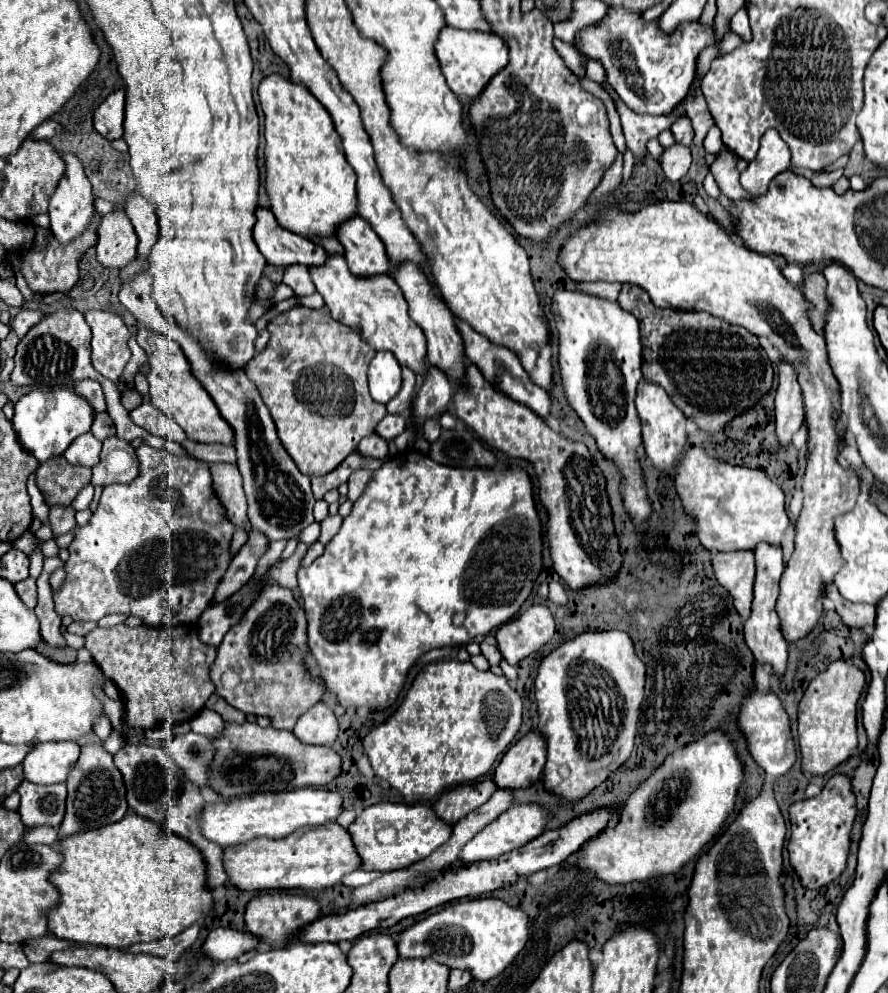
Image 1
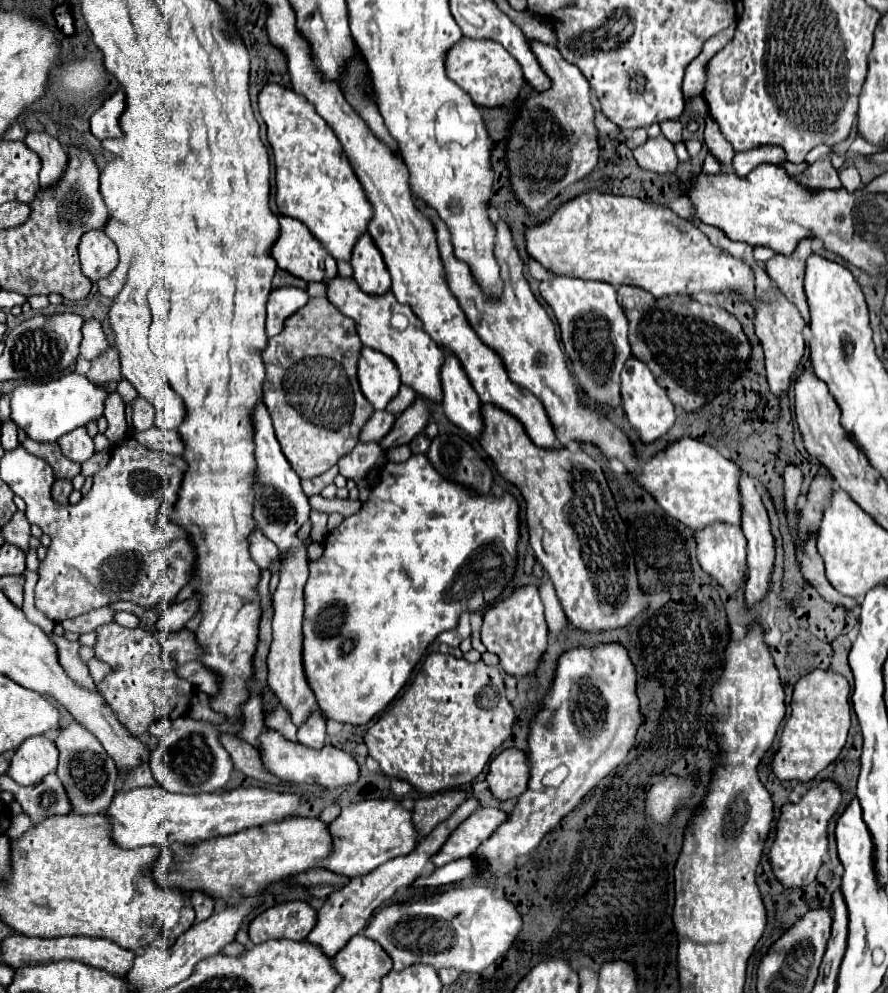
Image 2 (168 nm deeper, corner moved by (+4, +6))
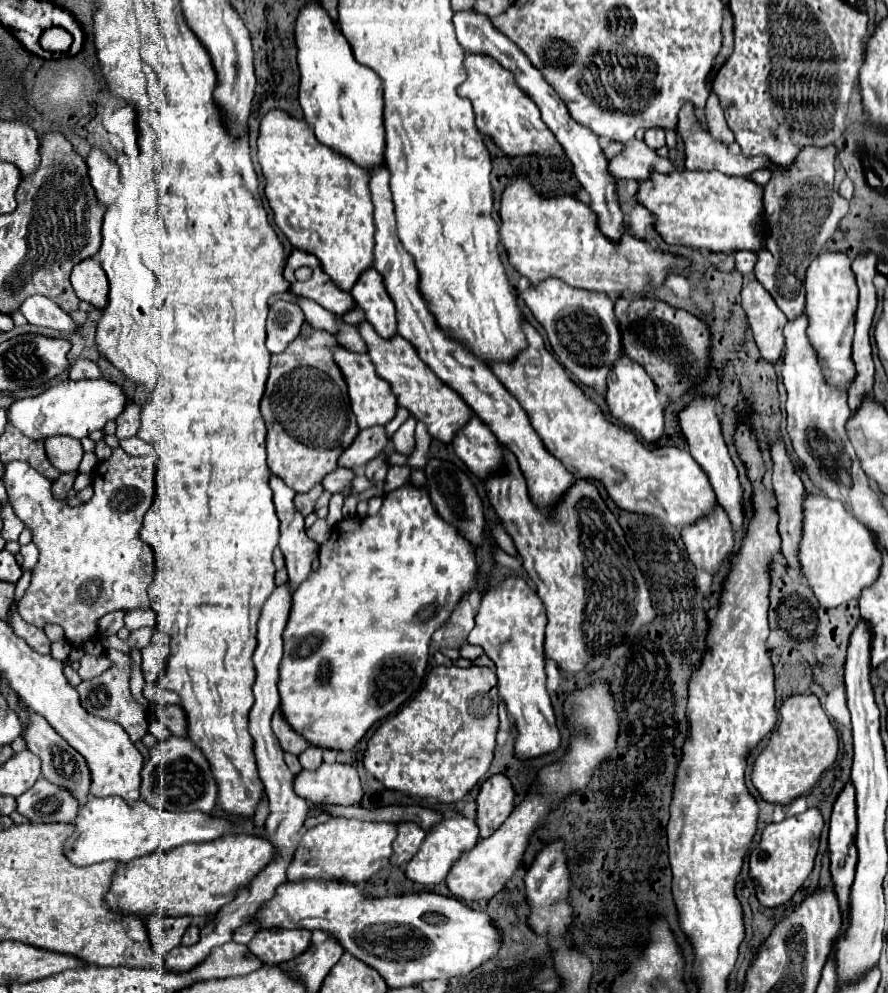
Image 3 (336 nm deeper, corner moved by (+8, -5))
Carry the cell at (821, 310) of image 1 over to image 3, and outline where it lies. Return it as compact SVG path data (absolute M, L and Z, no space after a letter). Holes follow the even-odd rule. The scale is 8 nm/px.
M807 146L789 168L789 174L773 172L771 182L763 186L767 248L757 252L755 276L789 320L795 320L805 310L803 278L809 262L825 248L825 242L835 234L849 210L849 202L833 188L835 154L835 146Z

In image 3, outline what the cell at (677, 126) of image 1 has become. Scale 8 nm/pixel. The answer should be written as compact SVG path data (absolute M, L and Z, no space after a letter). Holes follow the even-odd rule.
M653 128L653 130L647 130L645 132L645 142L651 146L651 148L663 148L665 146L665 130L661 128Z

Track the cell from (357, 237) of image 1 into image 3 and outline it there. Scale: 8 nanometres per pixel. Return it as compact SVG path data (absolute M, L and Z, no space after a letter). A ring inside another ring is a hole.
M367 268L365 274L359 276L353 290L349 292L353 300L365 310L367 320L375 330L379 330L381 336L393 336L397 334L397 322L395 322L395 306L389 298L381 274L377 270Z

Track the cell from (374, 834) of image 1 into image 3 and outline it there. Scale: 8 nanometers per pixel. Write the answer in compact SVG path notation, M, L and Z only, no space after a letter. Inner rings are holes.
M331 818L307 830L293 860L287 868L287 880L299 882L307 878L343 880L355 886L363 886L383 866L389 864L393 854L393 840L397 838L397 826L391 822L363 822L349 818Z

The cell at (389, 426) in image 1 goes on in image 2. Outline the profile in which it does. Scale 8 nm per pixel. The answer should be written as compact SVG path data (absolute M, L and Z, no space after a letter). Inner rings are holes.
M375 411L369 417L369 421L365 423L359 441L361 443L379 443L389 433L393 423L395 423L395 415L391 415L389 411Z

